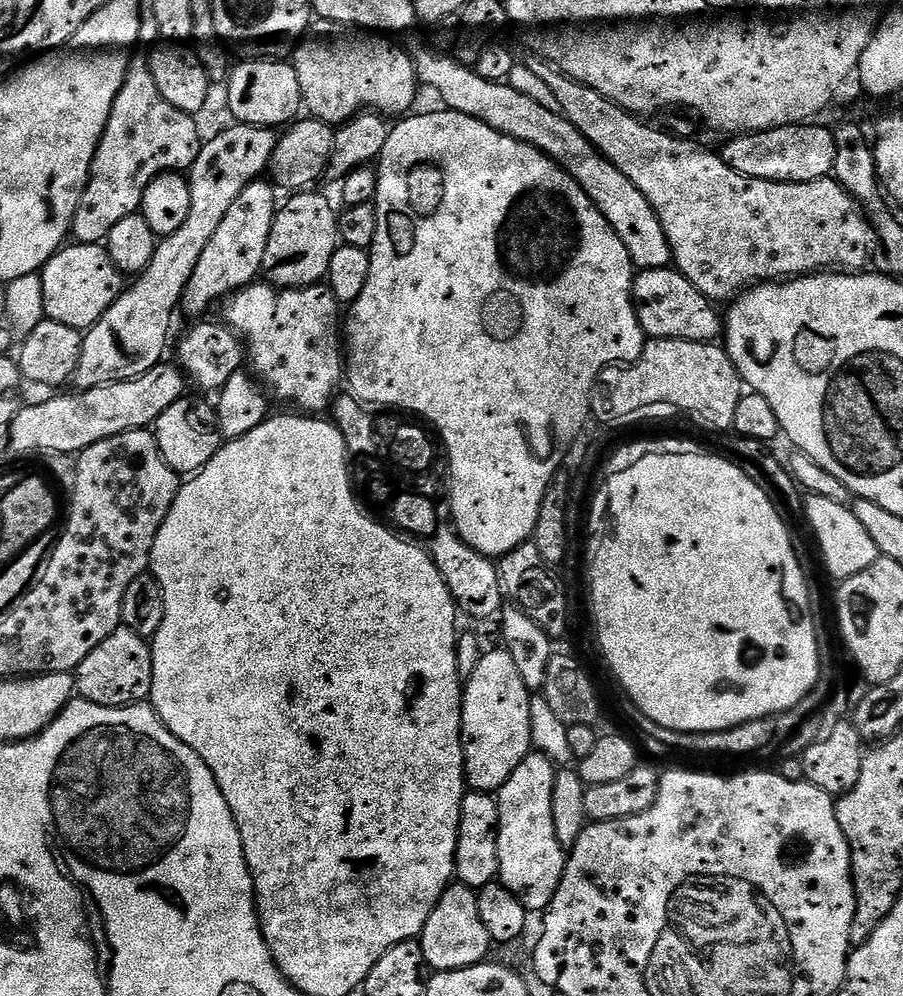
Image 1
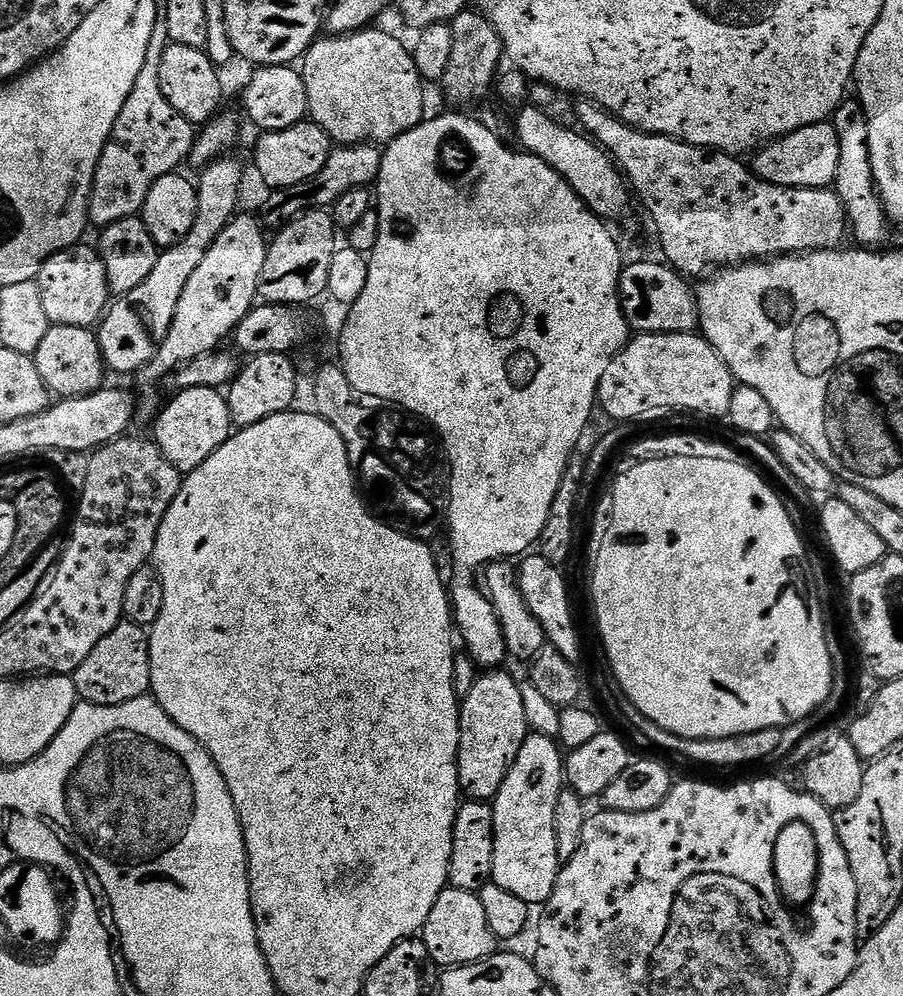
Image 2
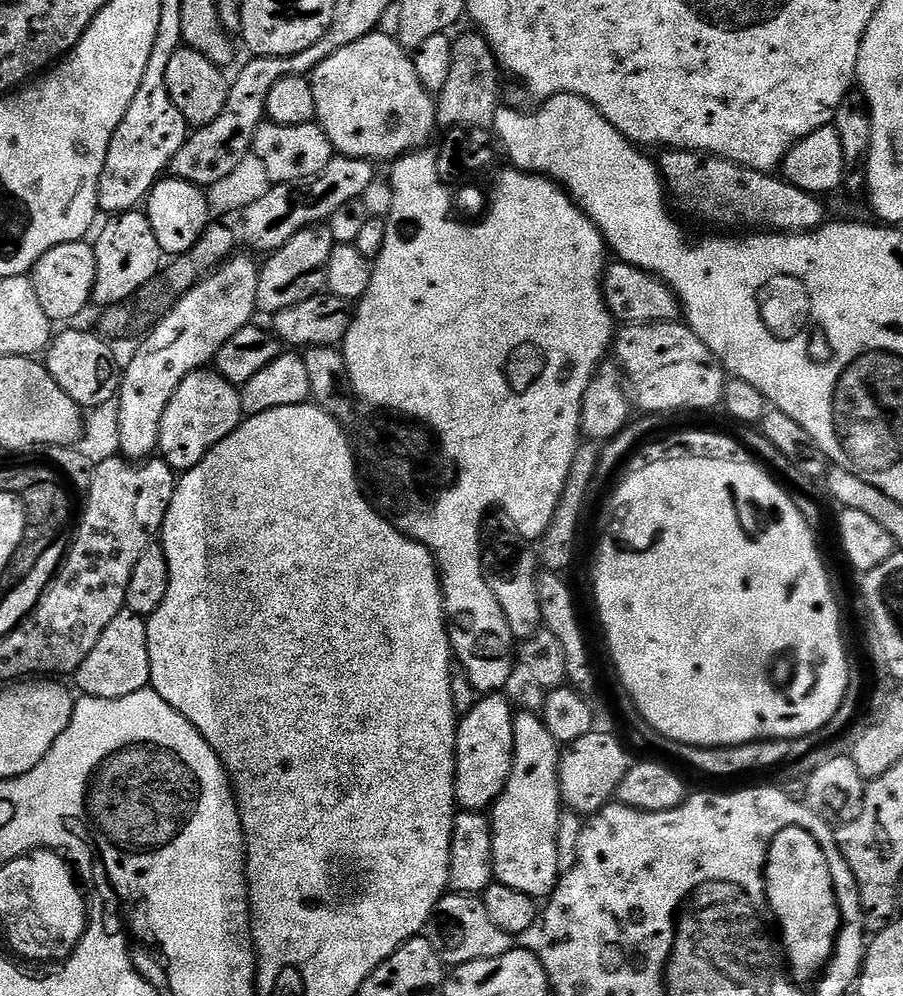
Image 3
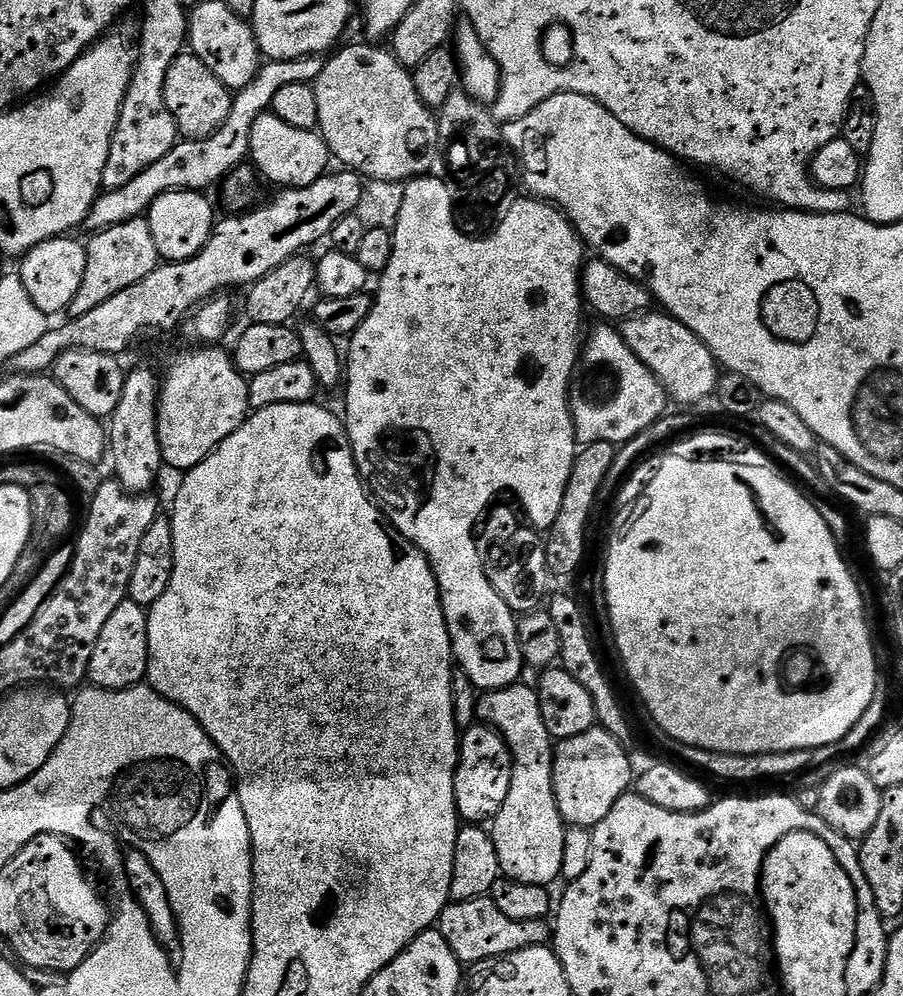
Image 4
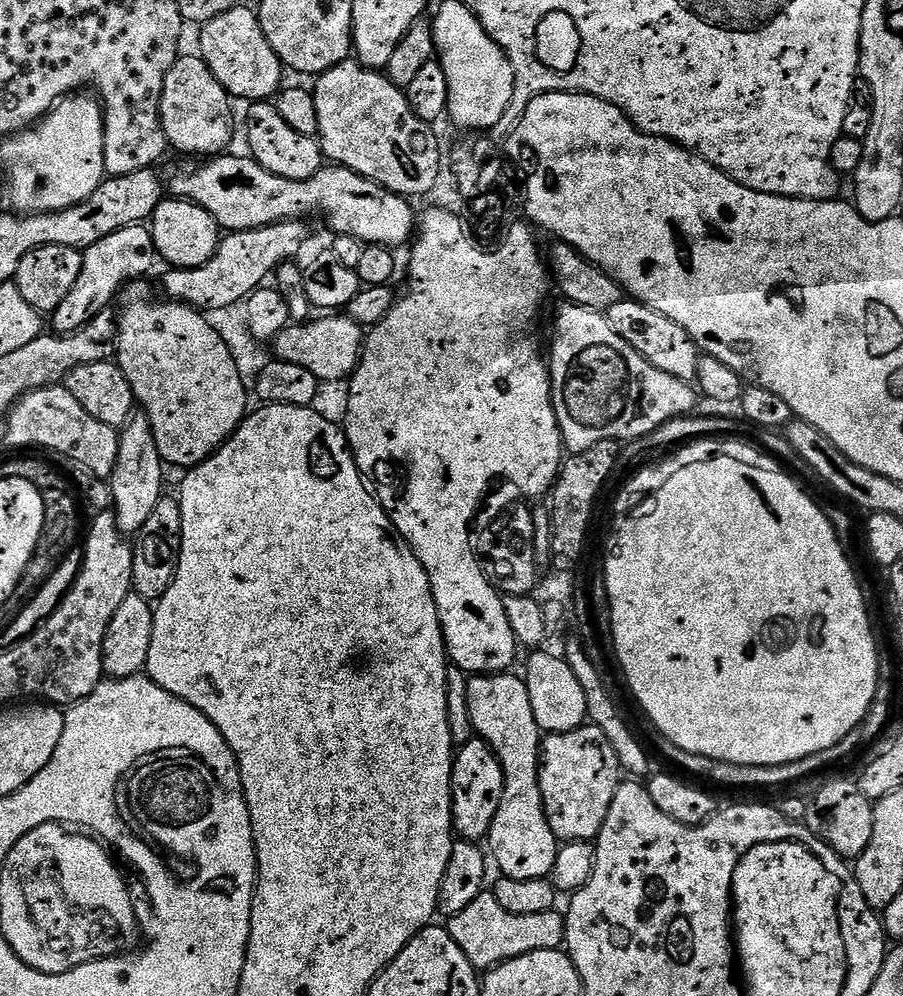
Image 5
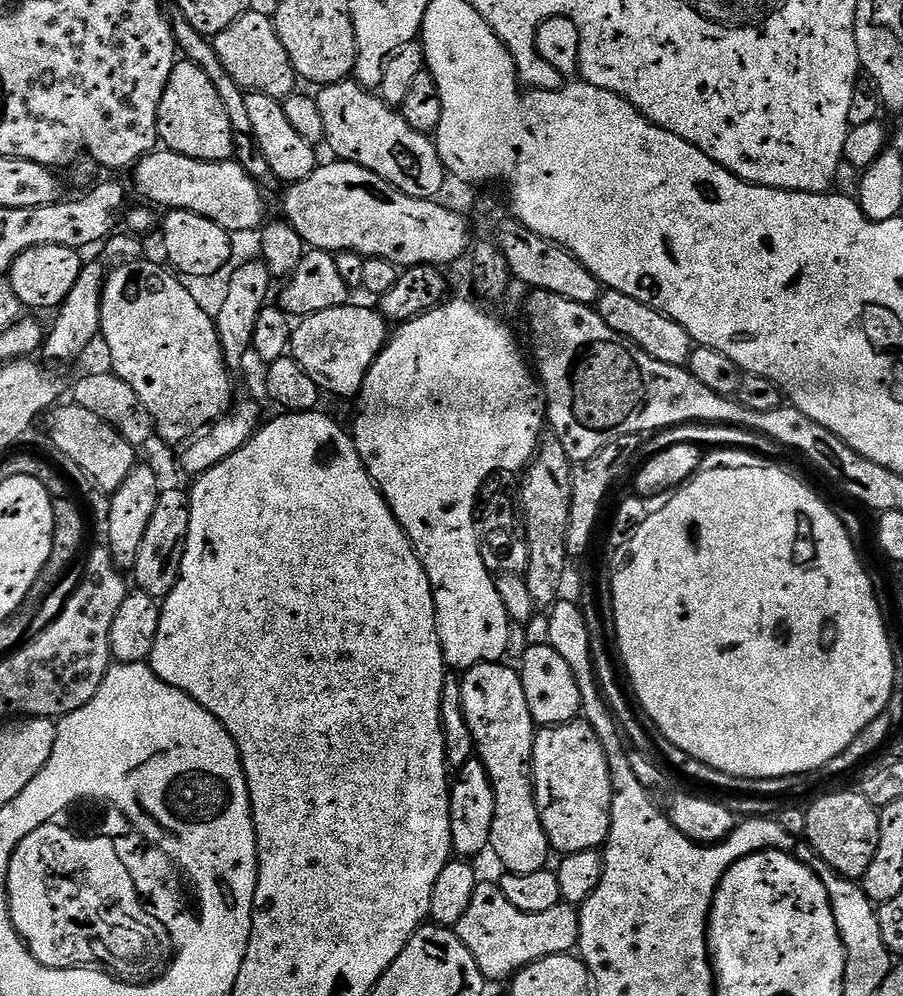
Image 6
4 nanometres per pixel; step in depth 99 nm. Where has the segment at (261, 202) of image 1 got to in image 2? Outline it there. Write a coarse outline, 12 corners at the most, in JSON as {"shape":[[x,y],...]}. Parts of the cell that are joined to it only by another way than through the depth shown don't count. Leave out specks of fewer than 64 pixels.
{"shape":[[233,216],[190,274],[174,322],[138,373],[152,387],[235,333],[257,303],[269,241]]}

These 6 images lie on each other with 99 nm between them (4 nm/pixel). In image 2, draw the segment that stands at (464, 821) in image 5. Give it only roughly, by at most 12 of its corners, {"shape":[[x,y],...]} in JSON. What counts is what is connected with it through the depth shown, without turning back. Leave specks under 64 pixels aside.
{"shape":[[488,670],[460,700],[468,800],[496,799],[530,734],[514,677]]}

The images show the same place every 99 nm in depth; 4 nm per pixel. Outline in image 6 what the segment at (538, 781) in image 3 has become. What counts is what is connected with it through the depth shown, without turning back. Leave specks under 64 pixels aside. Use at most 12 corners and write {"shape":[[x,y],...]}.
{"shape":[[479,664],[460,689],[494,786],[490,852],[545,871],[538,725],[515,667]]}

